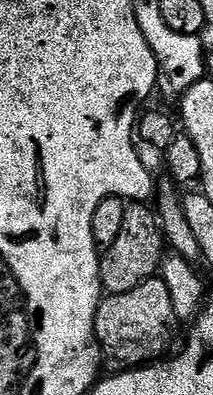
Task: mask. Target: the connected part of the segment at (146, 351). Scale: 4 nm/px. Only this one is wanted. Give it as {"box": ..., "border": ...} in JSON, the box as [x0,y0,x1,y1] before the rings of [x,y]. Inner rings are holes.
{"box":[96,276,176,368],"border":[[[158,276],[130,288],[130,292],[108,294],[96,309],[96,345],[107,361],[117,362],[120,368],[139,368],[163,359],[176,338],[176,329],[174,304],[170,304],[166,284]]]}

